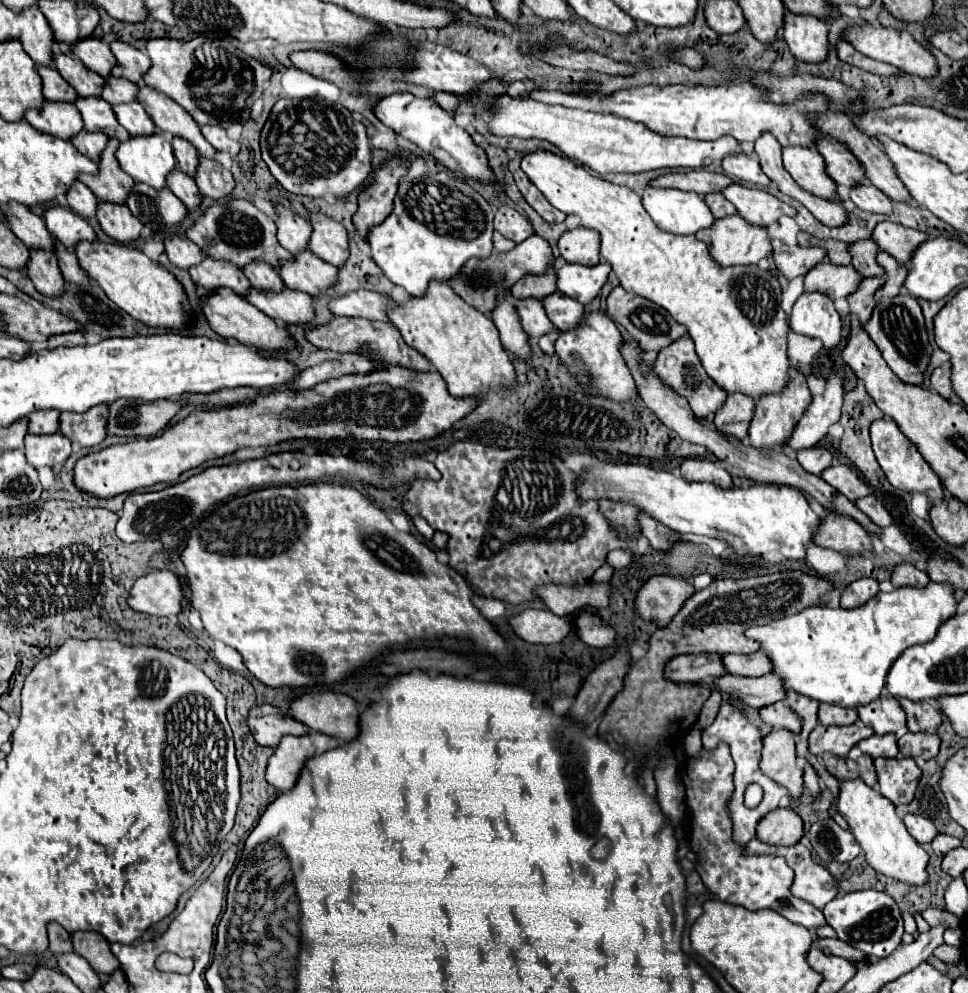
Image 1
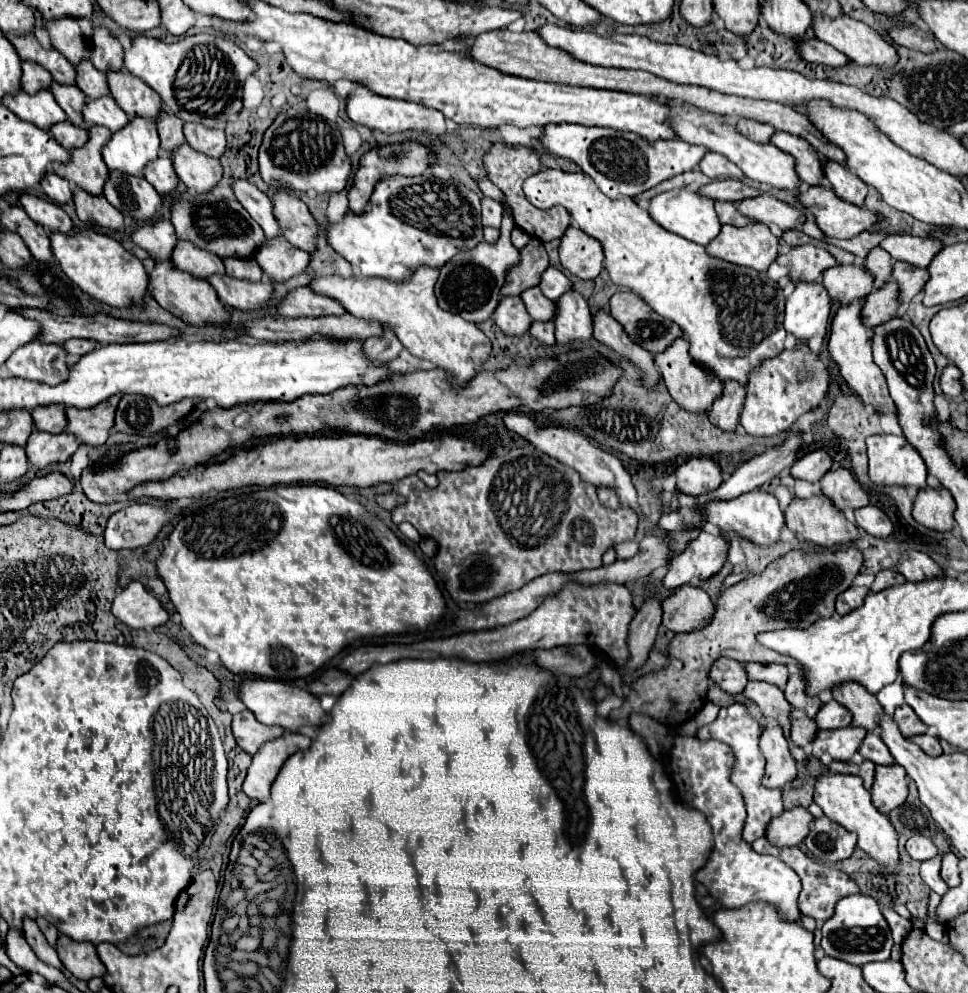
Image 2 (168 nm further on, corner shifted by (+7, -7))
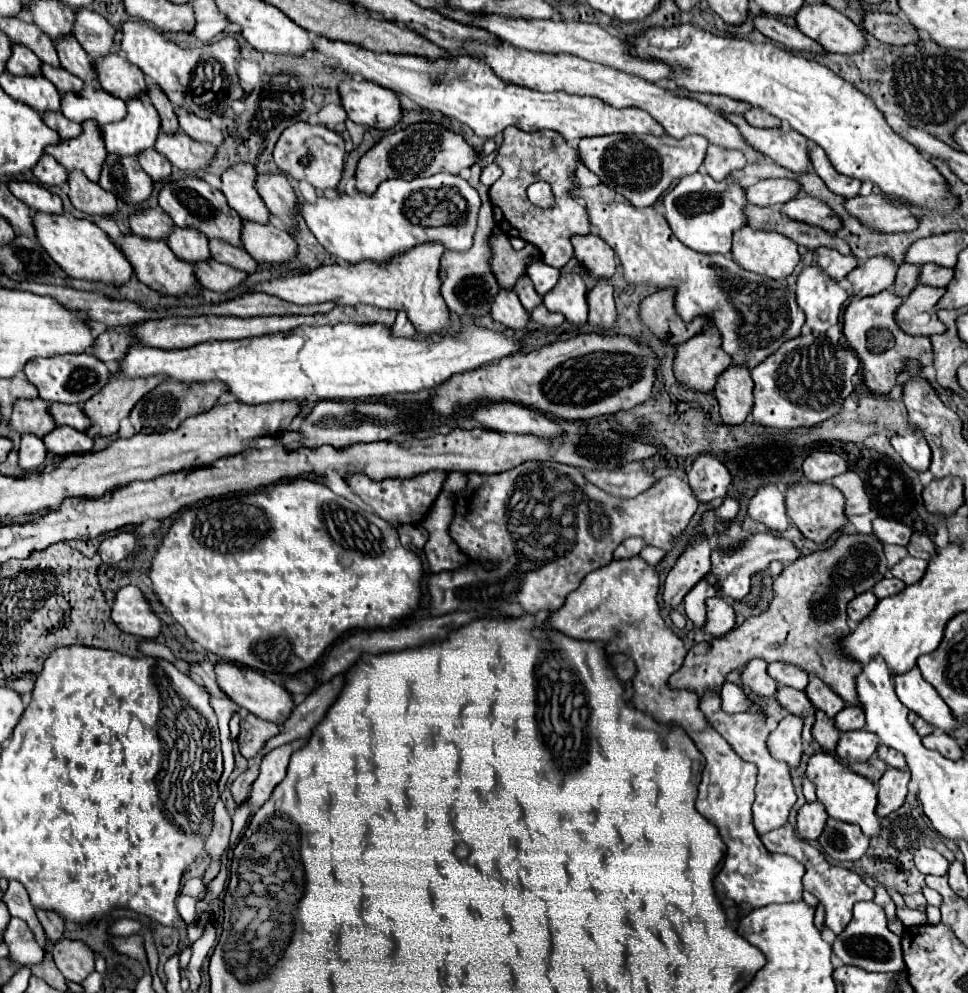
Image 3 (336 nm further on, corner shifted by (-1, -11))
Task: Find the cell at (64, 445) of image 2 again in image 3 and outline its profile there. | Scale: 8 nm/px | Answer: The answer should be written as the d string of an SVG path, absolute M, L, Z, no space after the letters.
M57 426L43 438L47 450L55 456L87 454L93 450L93 438L87 432L79 432L71 426Z

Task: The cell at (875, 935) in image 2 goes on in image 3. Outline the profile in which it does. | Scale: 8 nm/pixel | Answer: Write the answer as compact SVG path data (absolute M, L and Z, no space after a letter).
M857 902L853 908L853 920L835 938L833 952L843 964L863 968L867 972L899 972L905 968L903 964L903 952L901 952L901 938L889 932L887 928L887 916L883 908L875 902Z

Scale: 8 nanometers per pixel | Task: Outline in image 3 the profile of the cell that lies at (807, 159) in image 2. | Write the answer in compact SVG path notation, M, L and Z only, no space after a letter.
M721 114L723 118L729 118L741 132L743 140L757 152L771 158L775 164L793 170L793 172L805 172L809 166L809 156L805 148L805 136L801 136L795 130L783 130L783 128L755 128L743 120L741 114Z

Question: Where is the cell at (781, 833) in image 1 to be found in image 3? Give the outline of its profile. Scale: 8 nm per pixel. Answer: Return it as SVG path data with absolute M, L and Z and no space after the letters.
M819 802L805 804L797 816L799 836L805 840L817 840L825 828L827 818L829 816L827 816L827 810L823 808L823 804L819 804Z

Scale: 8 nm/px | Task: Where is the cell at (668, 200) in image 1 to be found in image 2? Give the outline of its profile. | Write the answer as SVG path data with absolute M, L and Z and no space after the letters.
M675 188L675 190L669 190L669 192L657 194L655 198L651 198L647 212L665 230L669 230L673 234L679 234L679 236L683 236L683 238L687 238L695 244L701 244L701 246L709 244L721 230L721 222L715 214L713 200L705 198L705 196L699 196L691 188Z

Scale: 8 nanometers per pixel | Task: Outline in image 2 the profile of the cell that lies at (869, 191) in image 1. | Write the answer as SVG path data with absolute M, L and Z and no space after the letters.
M833 160L825 162L825 176L829 178L833 192L855 206L863 206L865 204L865 196L867 196L867 186L859 180L859 176L851 176L851 172L847 172L847 168L843 164L837 164Z

